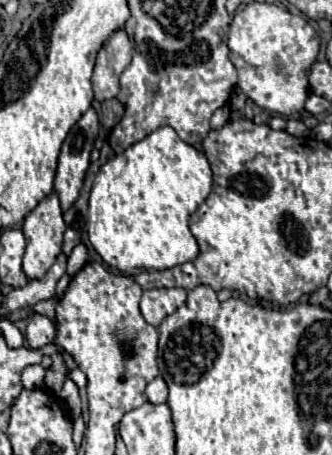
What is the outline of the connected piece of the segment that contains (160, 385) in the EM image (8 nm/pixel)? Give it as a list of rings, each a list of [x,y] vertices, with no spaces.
[[[156,376],[148,386],[146,386],[146,396],[152,404],[162,404],[168,398],[168,386],[162,376]]]

